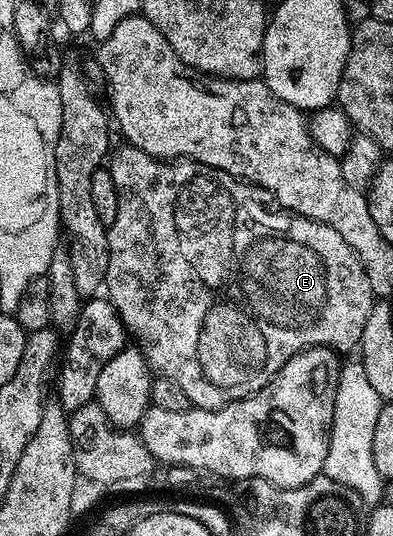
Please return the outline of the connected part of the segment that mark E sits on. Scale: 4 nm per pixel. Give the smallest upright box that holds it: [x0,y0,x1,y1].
[108,146,374,408]

